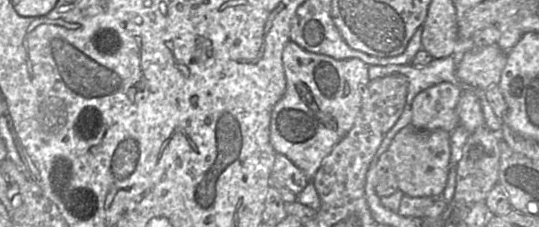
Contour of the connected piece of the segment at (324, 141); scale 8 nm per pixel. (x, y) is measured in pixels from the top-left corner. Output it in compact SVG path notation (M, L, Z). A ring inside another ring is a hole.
M290 40L284 47L282 61L286 77L286 90L282 98L272 109L270 119L270 141L276 151L289 158L305 176L313 178L324 159L335 145L346 136L353 127L360 112L364 88L370 82L368 65L359 58L344 60L313 53Z

